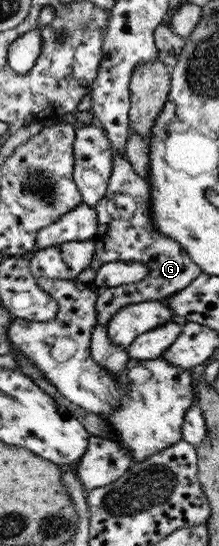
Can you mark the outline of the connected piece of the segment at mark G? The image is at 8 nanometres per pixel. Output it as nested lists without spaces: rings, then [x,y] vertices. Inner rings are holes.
[[[114,151],[112,152],[114,169],[110,179],[110,186],[106,197],[95,207],[99,220],[98,233],[92,239],[95,242],[95,257],[98,257],[103,264],[112,261],[142,262],[149,267],[149,274],[146,279],[138,283],[124,283],[111,291],[100,291],[98,295],[98,303],[96,303],[96,306],[98,306],[98,325],[96,325],[91,339],[91,355],[95,358],[96,363],[102,365],[110,374],[119,374],[124,371],[130,357],[126,350],[110,338],[108,323],[110,323],[112,317],[123,307],[148,300],[162,300],[178,293],[184,287],[190,286],[202,273],[203,268],[187,254],[187,250],[182,244],[164,236],[160,229],[154,228],[150,215],[150,192],[147,180],[135,171],[127,156],[118,156],[116,158]]]

